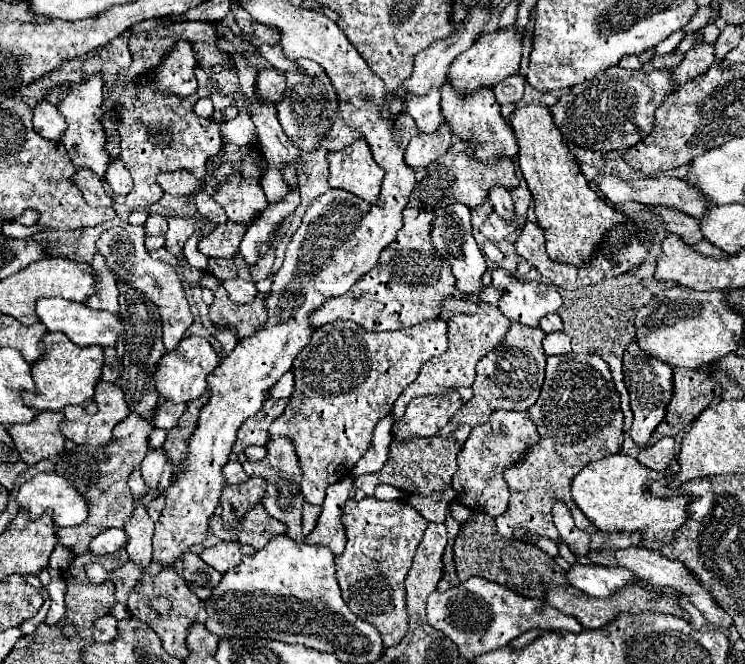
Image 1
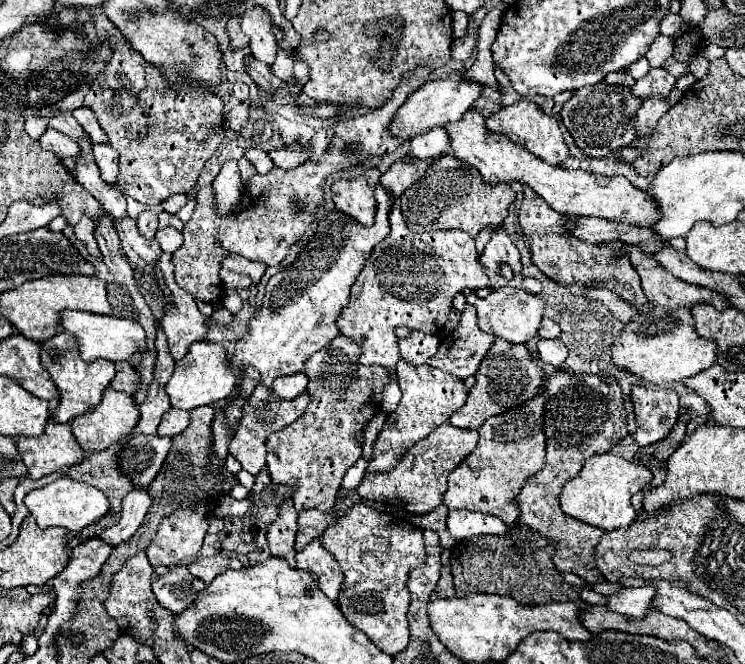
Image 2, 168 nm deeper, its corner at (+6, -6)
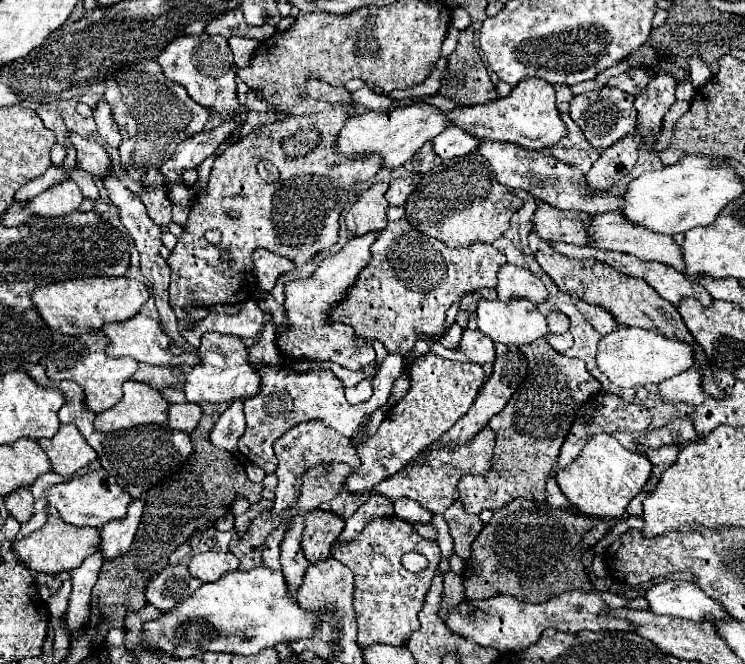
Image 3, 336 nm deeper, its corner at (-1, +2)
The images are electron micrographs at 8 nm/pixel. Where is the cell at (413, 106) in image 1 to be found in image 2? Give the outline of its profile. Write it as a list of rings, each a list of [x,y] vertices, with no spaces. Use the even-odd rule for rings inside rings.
[[[434,128],[422,136],[414,136],[410,144],[412,144],[412,154],[420,160],[436,160],[452,152],[450,140],[444,128]]]

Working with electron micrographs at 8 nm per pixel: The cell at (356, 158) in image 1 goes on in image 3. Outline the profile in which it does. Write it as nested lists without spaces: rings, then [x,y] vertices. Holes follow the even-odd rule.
[[[377,182],[371,188],[359,192],[355,204],[351,206],[345,222],[351,234],[367,234],[371,230],[383,230],[387,224],[387,200],[385,194],[387,192],[387,184],[385,182]]]

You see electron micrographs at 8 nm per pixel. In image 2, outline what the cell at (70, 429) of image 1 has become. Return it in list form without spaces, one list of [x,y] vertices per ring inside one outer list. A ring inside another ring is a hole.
[[[106,388],[102,402],[92,412],[76,416],[70,426],[72,426],[72,432],[78,440],[78,444],[82,446],[82,450],[100,452],[100,450],[106,450],[108,446],[112,446],[114,442],[118,442],[120,438],[128,436],[136,428],[138,416],[140,416],[140,412],[138,412],[138,406],[132,396],[118,392],[114,388]]]

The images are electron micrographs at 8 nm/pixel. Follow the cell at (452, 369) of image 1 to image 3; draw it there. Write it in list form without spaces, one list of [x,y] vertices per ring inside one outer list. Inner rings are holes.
[[[465,328],[457,352],[465,354],[467,360],[469,360],[469,362],[475,362],[475,364],[493,362],[493,358],[495,358],[493,340],[491,340],[489,336],[485,336],[483,332],[479,332],[479,330],[469,330],[469,328]]]

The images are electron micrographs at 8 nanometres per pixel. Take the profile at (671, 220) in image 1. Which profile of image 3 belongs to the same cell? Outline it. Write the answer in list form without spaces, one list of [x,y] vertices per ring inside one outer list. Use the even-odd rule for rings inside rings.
[[[537,200],[537,210],[533,214],[533,228],[543,240],[569,242],[585,246],[591,242],[587,226],[593,216],[577,210],[557,210],[541,200]]]

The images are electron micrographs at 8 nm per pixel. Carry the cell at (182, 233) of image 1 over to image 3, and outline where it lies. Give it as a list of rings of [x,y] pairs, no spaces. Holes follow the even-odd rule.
[[[339,104],[339,106],[329,106],[323,112],[315,114],[315,116],[293,116],[289,114],[283,122],[273,122],[273,124],[265,124],[261,128],[257,128],[257,132],[249,132],[247,136],[243,136],[237,144],[233,144],[229,150],[225,150],[213,164],[211,176],[209,176],[209,184],[205,188],[203,194],[199,194],[193,202],[191,202],[191,212],[187,218],[187,224],[183,226],[183,236],[177,240],[177,246],[171,251],[171,256],[167,260],[170,268],[170,285],[169,297],[170,304],[179,306],[181,309],[185,307],[212,307],[213,304],[239,304],[245,302],[249,296],[253,296],[253,292],[257,290],[255,278],[251,274],[253,264],[253,250],[255,248],[267,248],[273,254],[285,256],[295,264],[303,264],[307,260],[311,260],[317,252],[321,250],[329,250],[335,242],[337,242],[337,234],[339,234],[339,224],[337,218],[343,210],[343,206],[347,204],[347,194],[351,190],[351,186],[355,182],[363,182],[373,178],[379,170],[381,170],[381,156],[377,154],[365,154],[363,158],[359,156],[345,156],[337,150],[335,142],[339,138],[339,132],[343,128],[343,124],[355,116],[355,108],[349,106],[351,112]],[[305,128],[315,128],[319,132],[323,132],[323,140],[321,144],[307,156],[297,156],[297,158],[289,158],[283,148],[281,148],[281,140],[287,136],[293,136],[299,130]],[[259,160],[267,160],[273,166],[277,166],[279,170],[279,180],[269,184],[263,178],[259,178],[257,172],[257,162]],[[229,212],[239,212],[237,218],[231,218]],[[217,228],[223,238],[219,244],[209,244],[205,240],[205,232]],[[229,254],[231,260],[225,262],[221,256]]]

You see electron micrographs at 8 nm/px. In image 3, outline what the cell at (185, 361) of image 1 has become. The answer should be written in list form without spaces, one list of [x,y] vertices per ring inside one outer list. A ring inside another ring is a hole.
[[[207,332],[201,340],[201,346],[197,350],[199,364],[191,366],[185,380],[185,396],[187,402],[199,404],[199,402],[231,402],[235,398],[251,398],[259,392],[259,374],[249,368],[247,360],[247,348],[237,336],[223,336],[217,332]]]

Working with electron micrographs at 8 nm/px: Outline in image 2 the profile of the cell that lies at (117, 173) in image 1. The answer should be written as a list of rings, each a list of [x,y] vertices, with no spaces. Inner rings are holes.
[[[94,144],[92,152],[94,152],[94,160],[100,168],[102,178],[108,184],[114,184],[118,174],[118,152],[110,144]]]

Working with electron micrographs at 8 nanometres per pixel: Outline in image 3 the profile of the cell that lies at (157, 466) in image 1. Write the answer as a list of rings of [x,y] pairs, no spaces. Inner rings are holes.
[[[133,500],[123,520],[111,520],[101,528],[101,550],[105,554],[105,560],[113,560],[129,550],[141,514],[143,514],[143,500]]]

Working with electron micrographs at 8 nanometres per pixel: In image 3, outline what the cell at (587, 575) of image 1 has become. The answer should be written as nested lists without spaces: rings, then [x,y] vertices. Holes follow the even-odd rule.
[[[663,580],[647,588],[645,600],[653,614],[667,614],[697,622],[729,616],[717,600],[705,596],[693,582],[685,580]]]

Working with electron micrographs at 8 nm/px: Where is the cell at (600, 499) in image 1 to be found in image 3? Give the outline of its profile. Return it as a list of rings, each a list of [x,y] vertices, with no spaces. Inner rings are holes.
[[[595,434],[573,464],[557,474],[557,482],[579,512],[603,520],[619,520],[627,516],[629,502],[643,490],[651,470],[653,464],[645,456],[623,448],[611,434]]]

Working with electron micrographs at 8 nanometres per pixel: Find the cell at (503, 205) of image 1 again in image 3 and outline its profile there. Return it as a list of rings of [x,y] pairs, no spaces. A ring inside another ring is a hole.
[[[501,264],[497,292],[501,300],[509,296],[525,296],[531,298],[533,304],[541,304],[547,300],[547,290],[539,276],[535,276],[529,268],[521,268],[515,264]]]

